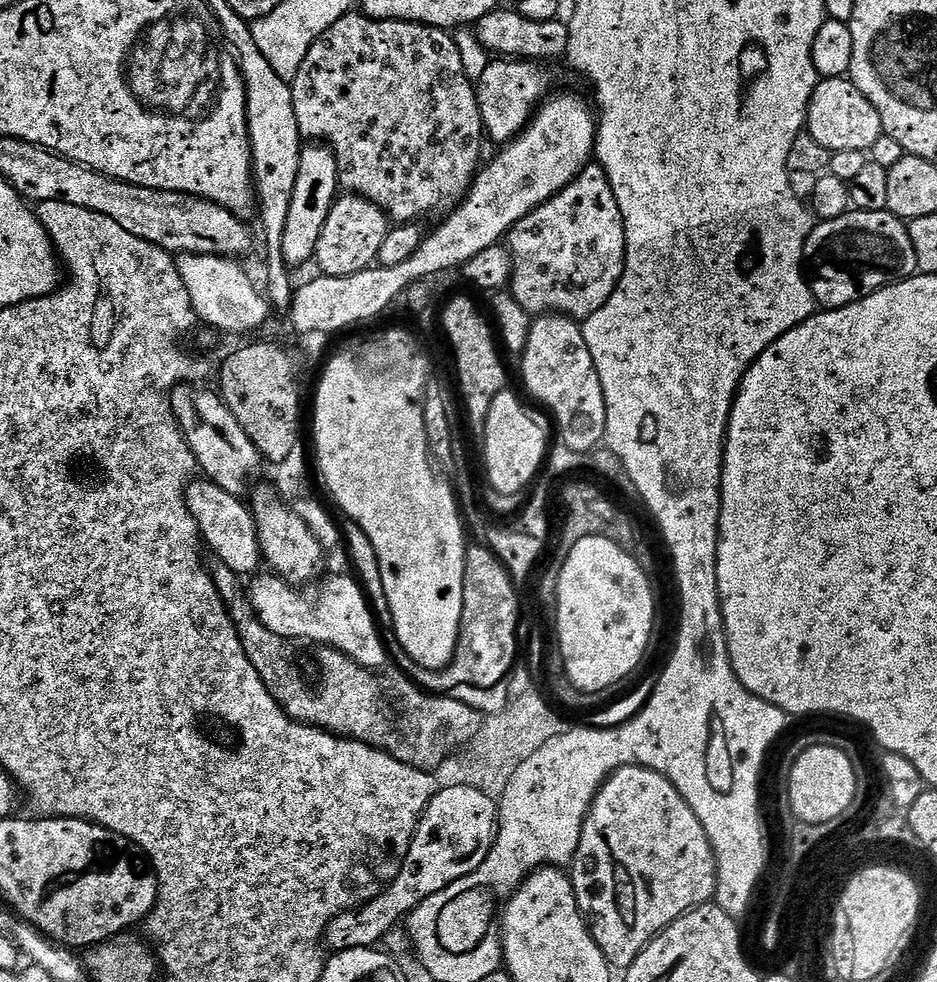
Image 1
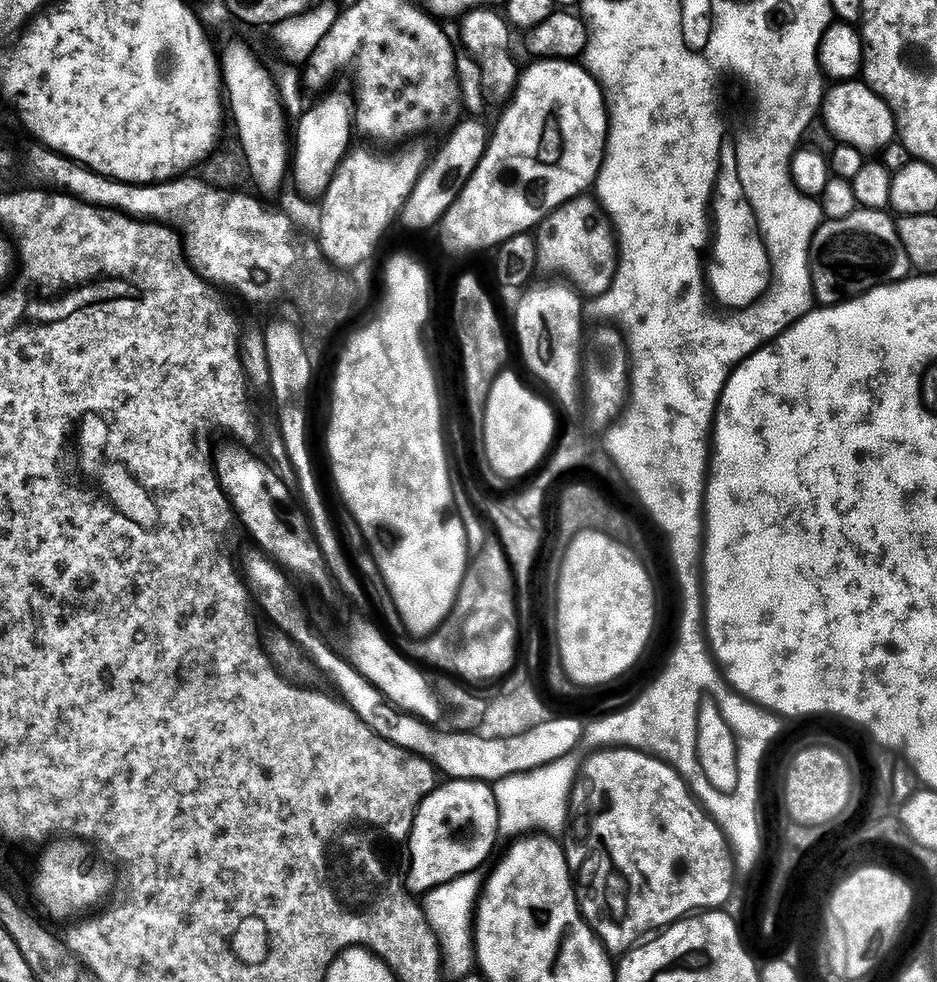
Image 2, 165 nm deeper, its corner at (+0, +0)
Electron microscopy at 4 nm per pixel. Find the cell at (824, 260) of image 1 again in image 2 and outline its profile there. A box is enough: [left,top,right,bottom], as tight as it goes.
[812,208,913,306]

